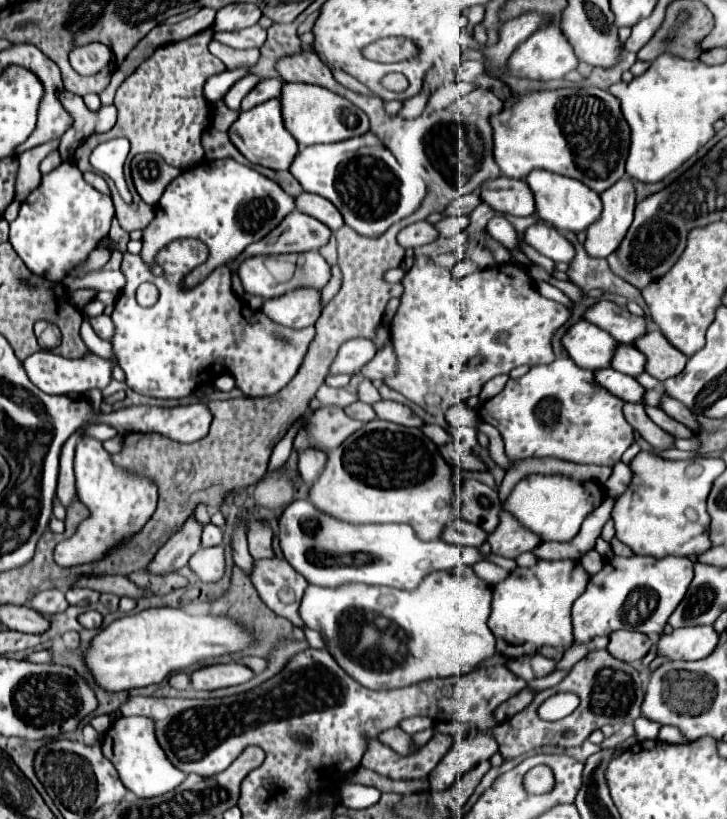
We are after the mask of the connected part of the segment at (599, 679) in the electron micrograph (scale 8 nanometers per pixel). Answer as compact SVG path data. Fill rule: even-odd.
M591 650L581 662L577 662L569 676L565 680L561 680L557 686L547 688L543 692L539 692L535 696L535 700L519 714L515 714L513 718L501 722L499 726L491 728L493 738L499 744L499 752L505 760L517 758L521 754L527 754L535 748L541 746L561 746L561 748L573 748L573 746L581 746L589 734L593 730L599 730L605 724L611 726L619 726L619 724L631 724L639 718L641 714L641 704L643 704L643 684L639 678L639 672L629 666L623 660L613 658L607 650ZM557 690L567 690L579 696L581 704L577 706L577 710L573 714L569 714L563 720L557 722L545 722L537 716L537 708L553 694L557 694Z

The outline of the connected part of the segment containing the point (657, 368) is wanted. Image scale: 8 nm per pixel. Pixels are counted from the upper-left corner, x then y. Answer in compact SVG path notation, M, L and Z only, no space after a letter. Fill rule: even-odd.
M651 326L649 332L635 342L635 348L647 356L647 374L661 382L681 374L689 360L679 354L679 350L675 350L675 346L663 338L661 330L655 330L655 326Z

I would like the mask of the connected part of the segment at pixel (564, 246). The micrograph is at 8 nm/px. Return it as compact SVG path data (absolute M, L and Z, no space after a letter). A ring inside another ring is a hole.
M537 224L531 226L525 236L523 242L531 248L535 248L539 254L551 258L553 262L571 262L571 258L575 256L573 246L551 226L547 224Z

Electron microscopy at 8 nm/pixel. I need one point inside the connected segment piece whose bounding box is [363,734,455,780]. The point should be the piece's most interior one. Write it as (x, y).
(380, 758)

